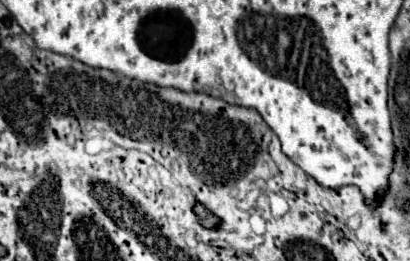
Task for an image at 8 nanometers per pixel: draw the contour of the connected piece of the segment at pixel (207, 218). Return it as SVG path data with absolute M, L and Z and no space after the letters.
M194 203L192 211L194 211L194 215L198 217L198 221L200 221L202 227L206 227L206 229L218 229L218 227L220 227L218 215L214 215L212 211L208 211L202 203Z

